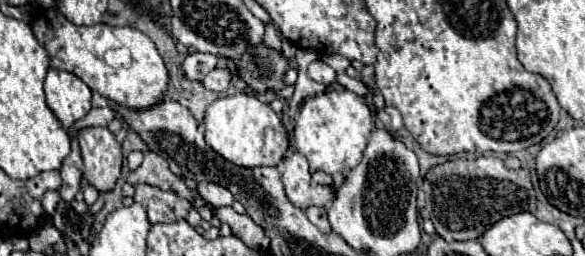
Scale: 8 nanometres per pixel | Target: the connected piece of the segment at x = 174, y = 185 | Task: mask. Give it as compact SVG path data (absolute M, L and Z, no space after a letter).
M152 151L144 153L142 165L130 173L130 181L134 185L138 183L148 183L148 185L158 185L160 189L174 189L180 197L186 197L188 201L194 199L194 191L188 189L170 169L168 161Z

